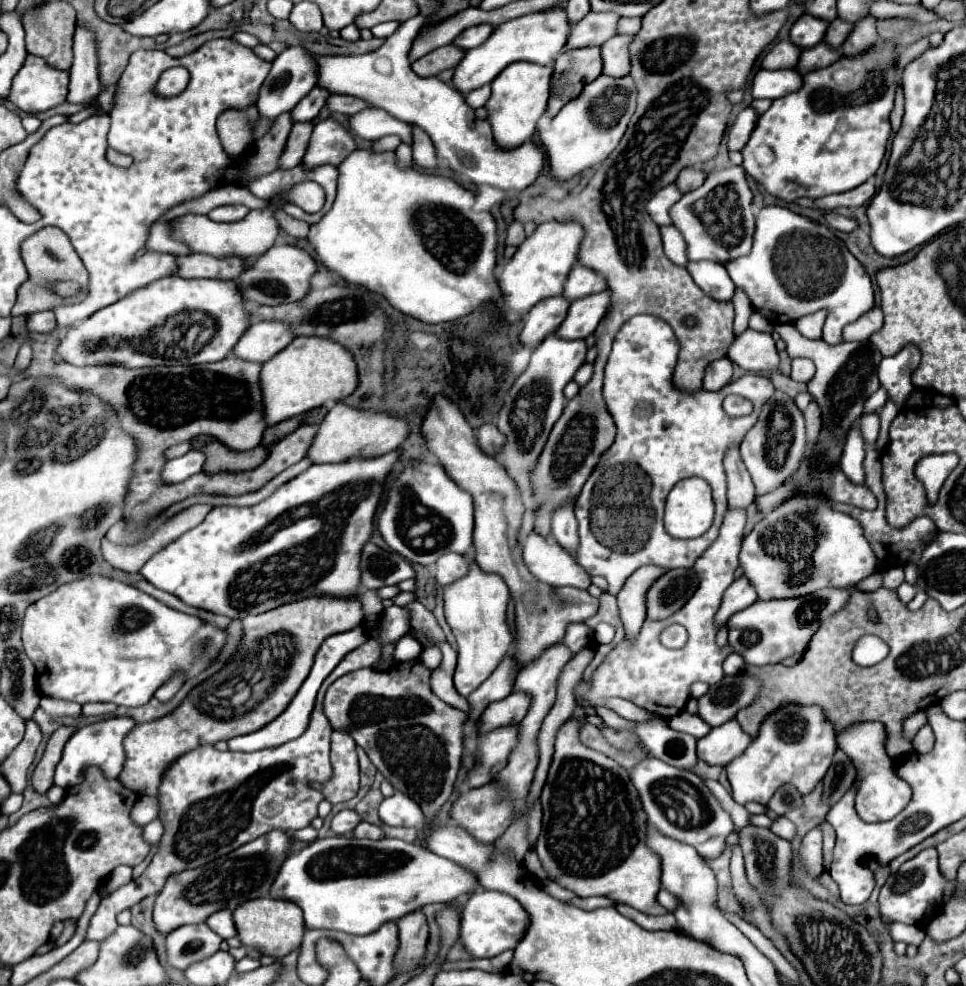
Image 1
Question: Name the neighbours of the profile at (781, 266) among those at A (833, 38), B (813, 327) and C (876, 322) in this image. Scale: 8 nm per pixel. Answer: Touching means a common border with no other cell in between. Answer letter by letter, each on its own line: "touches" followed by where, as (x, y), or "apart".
A: apart
B: touches (812, 313)
C: touches (853, 322)

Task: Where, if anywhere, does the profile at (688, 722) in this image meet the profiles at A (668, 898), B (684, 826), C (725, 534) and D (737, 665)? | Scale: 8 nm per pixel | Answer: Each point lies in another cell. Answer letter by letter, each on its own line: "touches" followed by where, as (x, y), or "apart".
A: apart
B: apart
C: touches (678, 713)
D: apart

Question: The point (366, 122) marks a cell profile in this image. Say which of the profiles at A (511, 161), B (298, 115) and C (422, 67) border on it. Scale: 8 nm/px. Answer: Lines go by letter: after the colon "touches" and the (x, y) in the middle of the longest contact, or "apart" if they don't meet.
A: touches (394, 116)
B: apart
C: apart

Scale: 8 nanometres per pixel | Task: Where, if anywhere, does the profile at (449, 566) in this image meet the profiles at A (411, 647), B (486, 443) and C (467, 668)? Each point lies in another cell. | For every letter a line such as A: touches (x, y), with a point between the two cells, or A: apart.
A: apart
B: apart
C: touches (463, 574)

